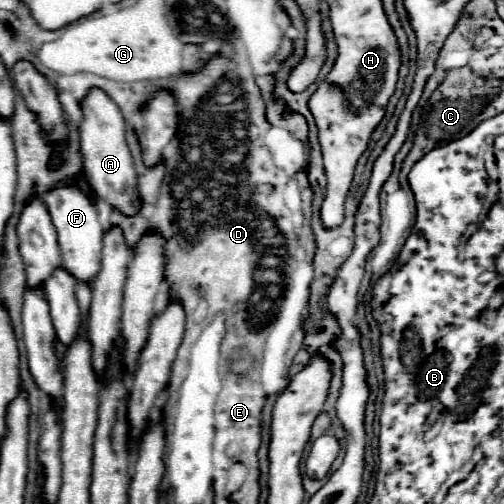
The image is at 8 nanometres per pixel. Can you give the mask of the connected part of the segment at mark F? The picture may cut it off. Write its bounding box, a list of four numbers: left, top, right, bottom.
[43,183,103,283]

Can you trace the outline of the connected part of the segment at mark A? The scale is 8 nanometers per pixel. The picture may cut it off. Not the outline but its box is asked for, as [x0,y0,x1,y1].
[79,89,141,215]

